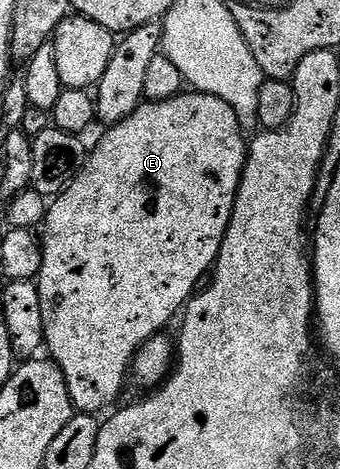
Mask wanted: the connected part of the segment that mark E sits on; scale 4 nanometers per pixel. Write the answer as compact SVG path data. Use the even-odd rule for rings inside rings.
M184 92L173 100L144 101L128 118L106 131L107 135L88 153L87 163L83 165L81 172L69 183L66 190L48 205L46 221L41 226L43 267L37 279L41 296L43 340L50 361L54 362L65 376L71 405L76 411L99 416L102 415L102 410L110 411L116 405L114 402L123 394L123 385L129 382L129 371L136 354L149 339L162 335L166 331L163 329L174 318L176 321L177 315L200 289L199 281L203 277L204 281L212 273L219 258L223 237L229 228L229 220L233 216L235 197L247 163L249 142L246 137L243 139L243 126L244 123L235 115L233 108L225 104L225 100L217 100L215 96L208 94Z

